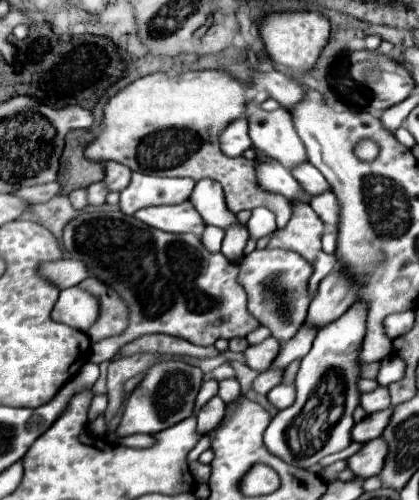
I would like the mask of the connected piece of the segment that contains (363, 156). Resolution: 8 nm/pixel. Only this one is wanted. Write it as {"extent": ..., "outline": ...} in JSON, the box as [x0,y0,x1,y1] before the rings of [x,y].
{"extent":[355,138,379,160],"outline":[[[363,138],[357,146],[355,146],[355,156],[359,160],[375,160],[379,154],[379,146],[371,140],[371,138]]]}

